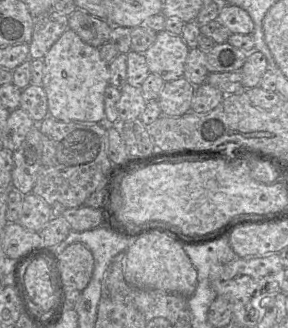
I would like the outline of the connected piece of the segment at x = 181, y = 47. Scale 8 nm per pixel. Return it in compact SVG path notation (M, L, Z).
M167 31L157 33L154 44L144 53L151 74L160 76L165 82L170 82L183 77L185 63L190 48L180 35L174 35Z

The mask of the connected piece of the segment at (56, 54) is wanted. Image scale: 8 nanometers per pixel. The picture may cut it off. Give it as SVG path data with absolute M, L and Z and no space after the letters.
M68 28L51 46L43 58L42 87L47 96L48 115L63 122L99 123L105 118L104 97L109 86L109 69L100 56L99 48L84 42Z

